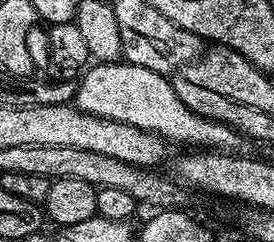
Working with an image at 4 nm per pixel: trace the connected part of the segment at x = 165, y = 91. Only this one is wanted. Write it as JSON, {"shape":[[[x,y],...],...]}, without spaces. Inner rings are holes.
{"shape":[[[122,61],[90,66],[77,83],[75,106],[83,113],[91,113],[95,117],[123,125],[135,125],[135,129],[155,131],[160,139],[170,144],[190,143],[193,149],[216,149],[221,153],[233,153],[243,143],[242,135],[235,128],[187,109],[187,105],[179,101],[179,93],[175,93],[172,82],[166,76],[134,63]]]}

